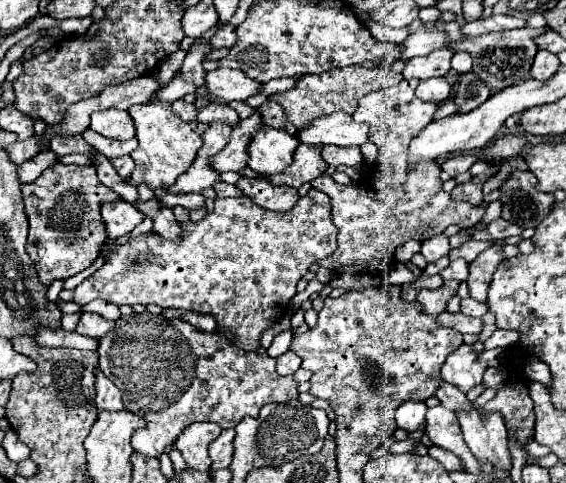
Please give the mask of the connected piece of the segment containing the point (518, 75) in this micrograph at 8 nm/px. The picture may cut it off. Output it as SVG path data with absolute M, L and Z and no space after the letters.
M521 28L521 30L507 30L507 32L497 32L497 34L483 34L483 36L475 36L475 38L465 38L459 42L449 42L447 46L451 46L451 50L455 52L467 52L473 58L473 72L493 90L499 92L507 86L519 84L523 80L529 78L529 70L531 70L531 62L537 54L537 46L533 42L535 36L547 32L549 28L539 28L539 30L529 30L529 28Z

